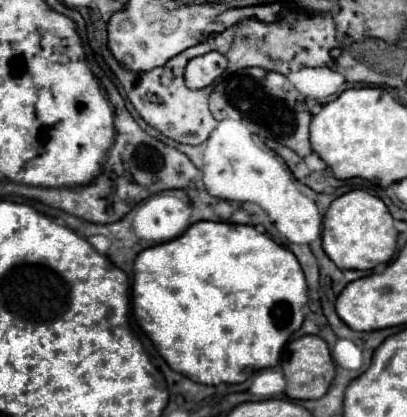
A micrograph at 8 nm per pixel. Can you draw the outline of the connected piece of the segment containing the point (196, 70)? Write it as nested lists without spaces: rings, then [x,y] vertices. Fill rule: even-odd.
[[[210,51],[206,55],[194,57],[188,63],[186,73],[184,73],[188,87],[200,89],[200,87],[210,85],[216,77],[222,75],[222,71],[226,69],[226,65],[228,65],[228,59],[222,53],[218,53],[218,51]]]

